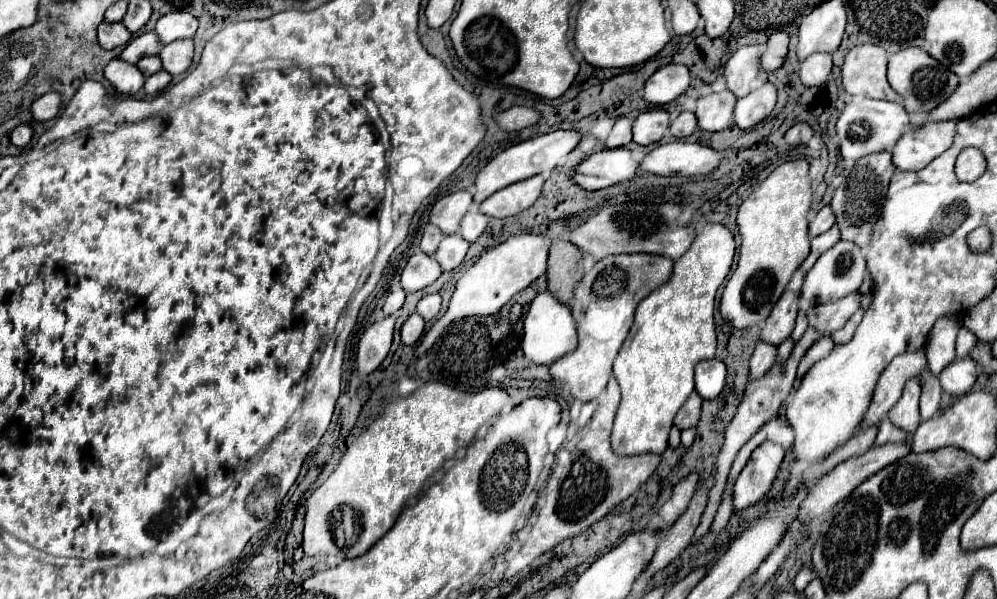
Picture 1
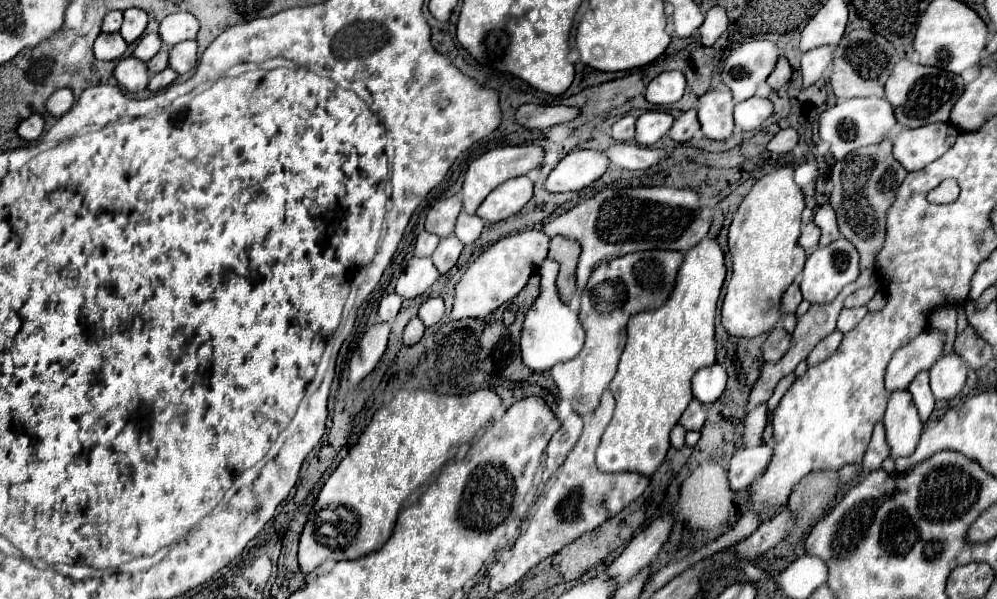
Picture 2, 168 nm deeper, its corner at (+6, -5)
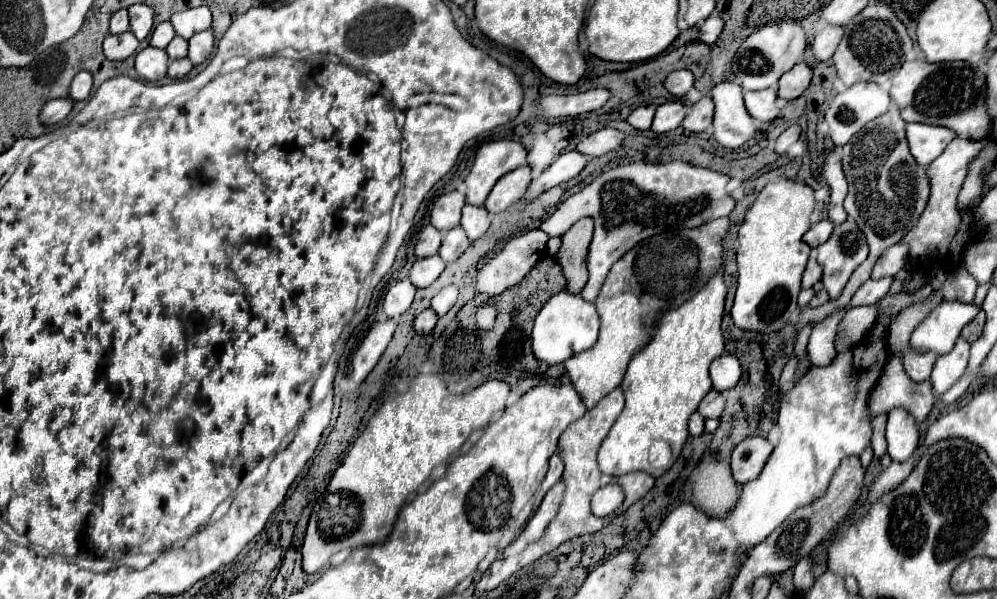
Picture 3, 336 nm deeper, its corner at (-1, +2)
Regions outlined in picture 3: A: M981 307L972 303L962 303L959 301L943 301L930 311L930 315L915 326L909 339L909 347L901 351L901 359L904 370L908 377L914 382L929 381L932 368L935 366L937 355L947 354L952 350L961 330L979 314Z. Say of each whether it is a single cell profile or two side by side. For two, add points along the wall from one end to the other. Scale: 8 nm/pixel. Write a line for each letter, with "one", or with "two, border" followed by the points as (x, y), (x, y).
A: two, border (909, 347), (917, 352), (932, 351), (937, 354)

